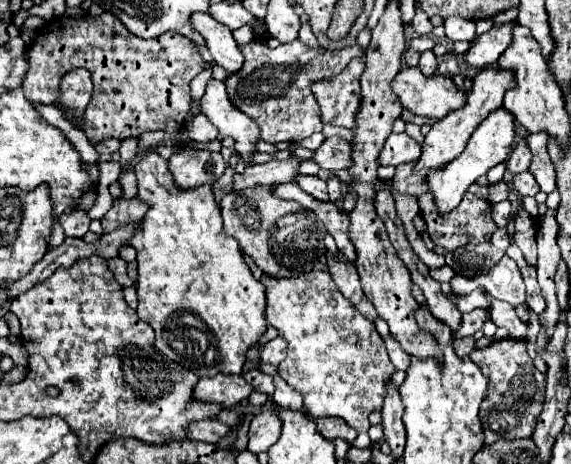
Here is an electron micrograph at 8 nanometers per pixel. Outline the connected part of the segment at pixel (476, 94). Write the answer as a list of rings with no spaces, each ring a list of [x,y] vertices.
[[[482,69],[476,77],[474,77],[474,85],[470,89],[470,95],[466,97],[466,103],[456,109],[450,111],[446,117],[438,119],[430,131],[424,135],[424,145],[422,145],[422,155],[420,161],[414,165],[414,171],[426,171],[426,169],[434,169],[440,165],[450,163],[454,157],[458,157],[458,153],[462,153],[462,149],[466,147],[466,141],[470,139],[470,135],[474,133],[474,129],[494,111],[502,107],[502,97],[504,93],[510,89],[510,85],[514,85],[514,73],[504,71],[504,69]]]

